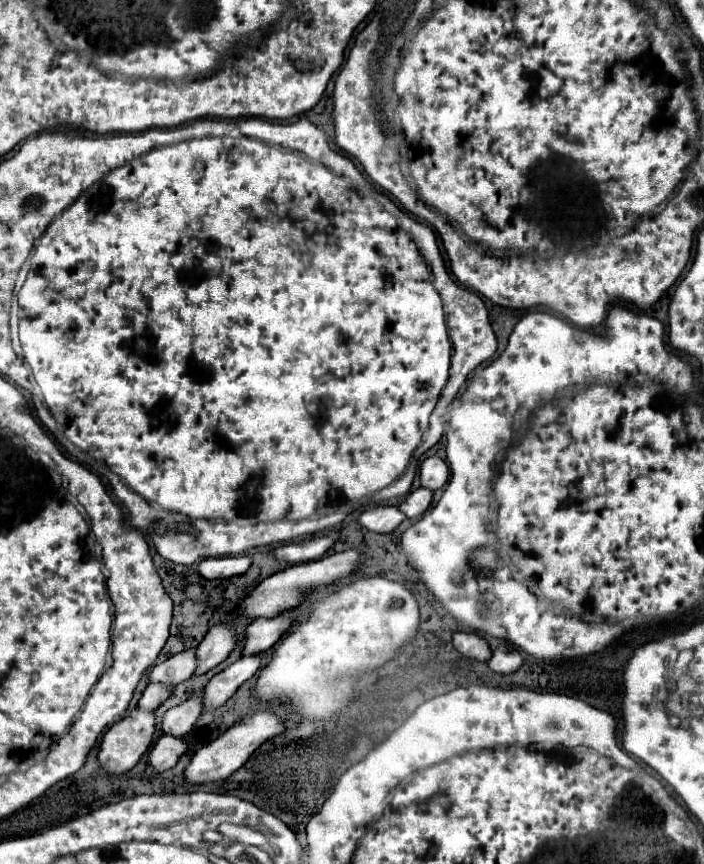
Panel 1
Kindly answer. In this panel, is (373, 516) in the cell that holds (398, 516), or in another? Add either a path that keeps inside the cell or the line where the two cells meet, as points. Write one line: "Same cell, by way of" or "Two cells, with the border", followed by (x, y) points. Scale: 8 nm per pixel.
Same cell, by way of (385, 514)

